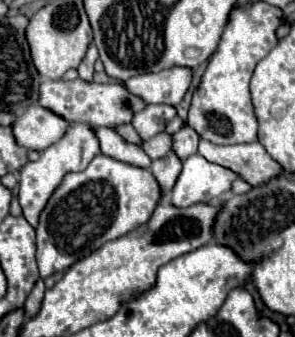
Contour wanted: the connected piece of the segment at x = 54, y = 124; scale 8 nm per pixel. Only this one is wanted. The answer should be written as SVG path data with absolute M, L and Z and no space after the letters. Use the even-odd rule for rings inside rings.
M41 105L27 107L27 111L19 115L13 123L13 135L17 143L35 151L43 151L55 141L59 141L67 129L69 121L61 119L61 115Z

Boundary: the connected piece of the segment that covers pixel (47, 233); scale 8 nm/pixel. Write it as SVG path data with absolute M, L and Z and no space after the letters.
M99 153L85 171L67 173L39 219L39 275L45 279L57 271L67 271L77 259L97 251L97 247L103 247L107 241L133 231L133 227L141 227L141 223L153 217L161 195L161 187L149 169L133 167L103 153Z

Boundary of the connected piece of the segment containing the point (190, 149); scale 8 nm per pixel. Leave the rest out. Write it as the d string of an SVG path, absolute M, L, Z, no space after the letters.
M183 127L179 133L173 135L173 151L179 155L179 159L187 159L189 155L197 153L197 143L199 143L199 135L197 131L193 131L191 127Z

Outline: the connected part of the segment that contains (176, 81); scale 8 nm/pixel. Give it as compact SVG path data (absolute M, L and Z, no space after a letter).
M169 67L159 73L137 75L125 81L125 87L147 103L179 105L191 85L191 67Z

